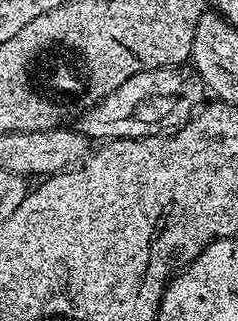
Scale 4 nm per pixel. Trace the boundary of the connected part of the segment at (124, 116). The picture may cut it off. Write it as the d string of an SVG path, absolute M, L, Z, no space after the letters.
M186 64L136 72L136 76L124 80L120 88L93 103L87 109L90 111L76 123L76 129L79 134L85 134L90 140L94 138L150 140L155 136L166 136L179 130L194 117L196 111L203 105L202 97L207 97L207 94L208 91L198 71Z

